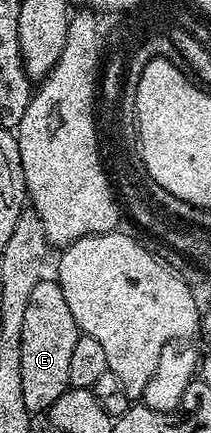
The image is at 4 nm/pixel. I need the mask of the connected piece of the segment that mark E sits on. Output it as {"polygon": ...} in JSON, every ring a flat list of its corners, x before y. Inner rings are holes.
{"polygon":[[44,278,36,282,28,297,28,310,24,310,24,330,20,338,20,390,24,394,24,406,28,406,31,414,49,413,52,402,70,387,68,369,79,335,78,323,72,318,72,310,68,310,64,290,60,290,57,279]]}

